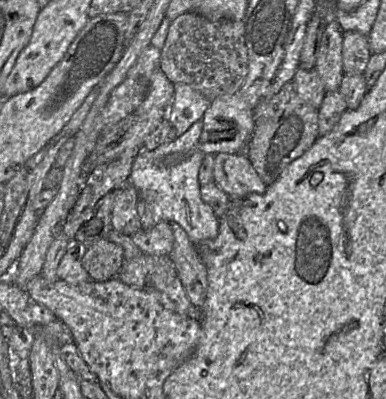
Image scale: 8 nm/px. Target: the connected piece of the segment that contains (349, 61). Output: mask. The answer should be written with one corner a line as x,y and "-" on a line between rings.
343,31
344,74
364,74
370,55
369,38
356,31

